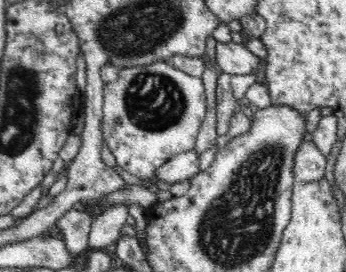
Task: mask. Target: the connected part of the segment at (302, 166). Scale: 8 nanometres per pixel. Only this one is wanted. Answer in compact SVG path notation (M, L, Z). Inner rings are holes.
M311 140L301 141L295 161L293 161L293 174L296 181L317 182L325 178L327 158L325 154Z

